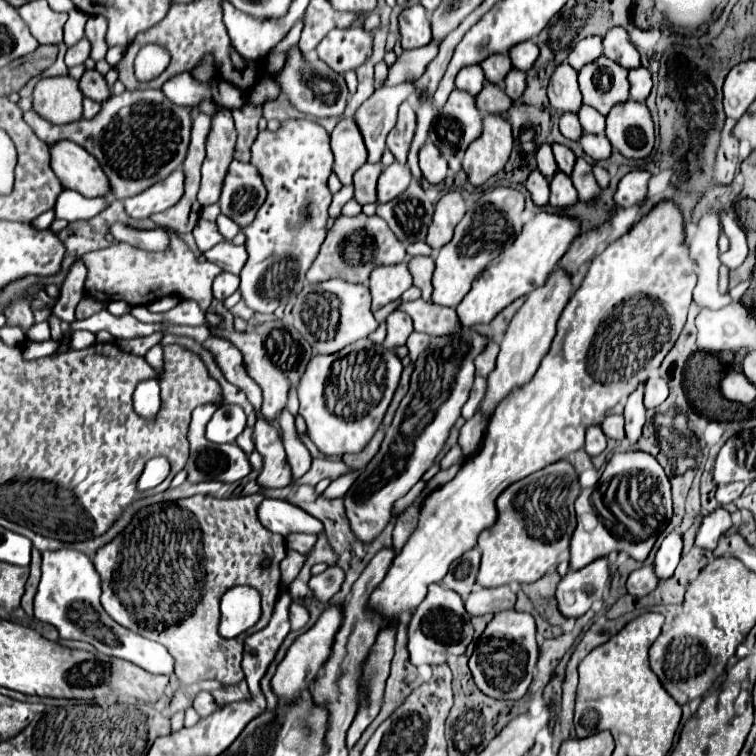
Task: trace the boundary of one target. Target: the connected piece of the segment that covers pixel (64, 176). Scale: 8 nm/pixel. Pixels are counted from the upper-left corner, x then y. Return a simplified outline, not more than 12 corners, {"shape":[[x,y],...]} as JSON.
{"shape":[[73,141],[51,147],[51,169],[65,189],[111,195],[97,159]]}

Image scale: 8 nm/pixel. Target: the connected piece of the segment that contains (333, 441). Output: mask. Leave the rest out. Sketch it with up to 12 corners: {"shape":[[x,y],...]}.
{"shape":[[371,341],[315,355],[299,415],[323,455],[365,449],[403,369]]}

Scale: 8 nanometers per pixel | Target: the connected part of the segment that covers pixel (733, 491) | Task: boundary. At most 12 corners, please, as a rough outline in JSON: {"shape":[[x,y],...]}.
{"shape":[[729,483],[719,487],[715,499],[727,505],[741,497],[745,483]]}

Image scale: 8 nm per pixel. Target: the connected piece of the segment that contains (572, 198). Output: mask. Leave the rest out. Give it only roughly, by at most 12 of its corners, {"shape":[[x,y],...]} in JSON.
{"shape":[[565,173],[551,179],[551,205],[569,209],[577,191]]}

